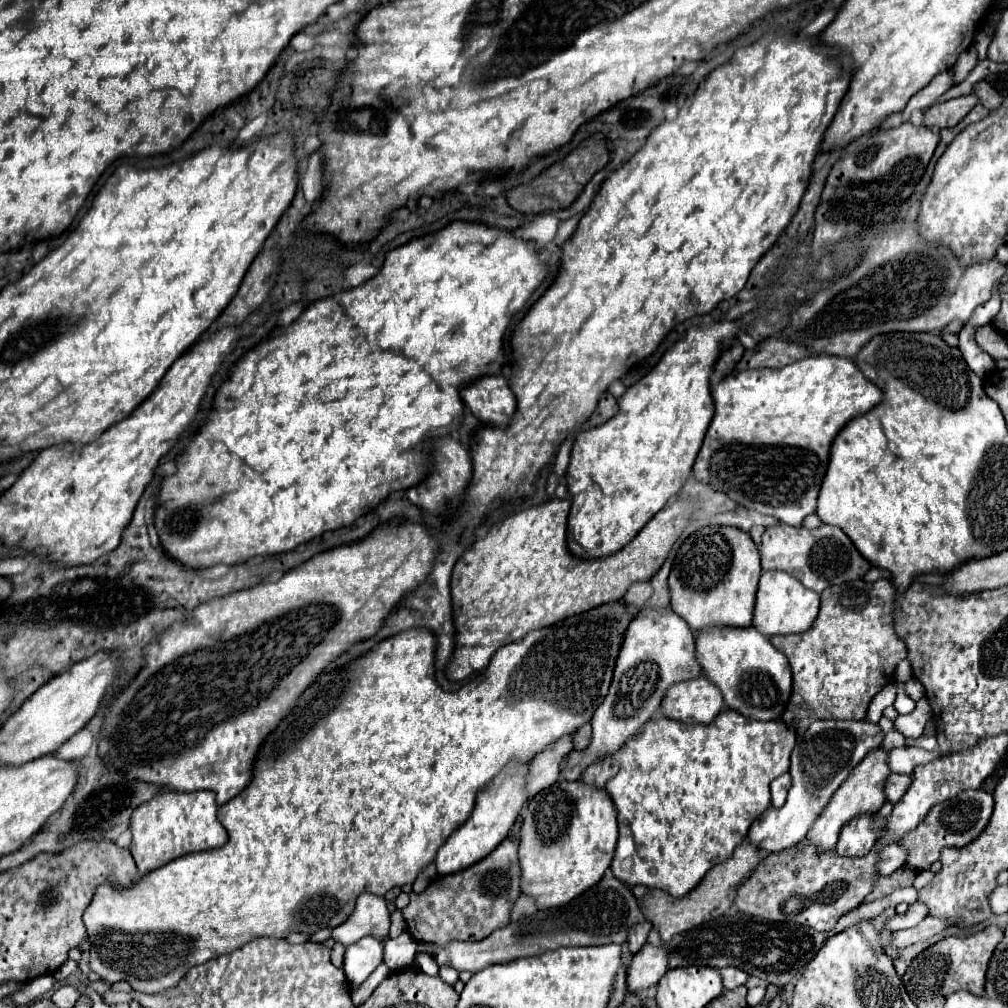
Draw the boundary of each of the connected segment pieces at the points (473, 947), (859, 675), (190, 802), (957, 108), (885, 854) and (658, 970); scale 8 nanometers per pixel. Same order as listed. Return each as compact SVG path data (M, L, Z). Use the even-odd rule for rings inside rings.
M611 871L603 875L603 879L581 893L577 899L559 909L537 911L537 915L525 917L517 923L509 923L503 929L493 931L487 939L477 943L449 943L447 947L439 947L433 953L433 959L443 965L451 963L457 971L477 973L491 963L507 963L521 957L541 955L559 947L581 947L581 945L607 945L607 943L625 943L629 929L645 921L637 899L631 889L621 883Z
M863 579L849 581L837 587L829 587L821 593L821 607L815 623L809 631L801 635L775 635L769 639L775 649L779 649L791 665L793 673L793 689L787 709L781 719L789 725L797 725L797 733L803 735L809 725L817 719L865 719L867 707L871 699L893 681L895 665L907 657L905 643L897 639L893 631L893 601L895 601L895 585L887 579L877 579L875 583L867 583Z
M163 791L159 797L151 799L149 803L143 803L133 811L129 829L133 833L129 851L141 875L147 875L149 871L181 855L223 847L223 843L227 843L227 831L217 819L217 803L213 791Z
M963 95L957 99L949 99L943 103L935 103L925 111L923 125L931 129L943 129L943 127L955 127L975 105L979 103L977 95Z
M899 843L885 847L881 851L881 855L879 855L879 873L883 877L891 875L895 869L899 869L901 865L905 865L905 859L907 859L907 851Z
M645 945L639 953L633 955L633 961L627 969L627 991L643 991L651 985L657 985L667 971L667 949Z

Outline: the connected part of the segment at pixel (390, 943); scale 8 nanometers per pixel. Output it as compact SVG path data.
M405 931L397 939L385 939L385 965L391 971L409 967L419 949L419 943Z

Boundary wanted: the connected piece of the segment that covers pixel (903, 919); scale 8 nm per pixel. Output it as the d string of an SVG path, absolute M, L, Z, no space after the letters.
M913 903L909 905L909 909L905 913L897 913L891 921L885 923L885 927L889 931L899 931L899 929L909 929L915 927L919 921L923 921L927 917L927 907L923 903Z

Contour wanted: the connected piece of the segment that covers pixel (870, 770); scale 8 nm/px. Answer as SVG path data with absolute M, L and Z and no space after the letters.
M883 745L873 751L873 755L867 755L851 773L849 777L841 783L841 787L835 791L831 803L827 805L827 809L821 813L821 817L815 821L813 829L809 831L807 835L807 841L813 841L817 843L821 849L833 849L835 843L837 843L837 837L839 837L839 831L841 827L851 821L853 817L861 815L861 813L877 813L883 803L887 801L885 799L885 791L883 791L883 785L885 785L885 779L891 775L891 769L887 765L887 759L889 759L889 751L883 749Z

